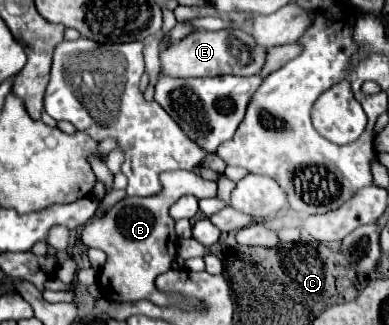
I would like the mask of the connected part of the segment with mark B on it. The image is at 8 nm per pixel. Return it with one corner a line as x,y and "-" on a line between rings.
189,170
163,172
159,180
163,186
159,194
147,198
127,196
111,206
101,220
89,222
81,232
81,240
85,246
99,248
107,254
107,262
99,272
99,286
109,300
151,300
153,304
165,306
167,296
155,288
155,278
167,272
177,256
177,234
173,228
173,218
169,216
169,206
185,194
193,194
197,198
209,198
217,194
217,186
213,180
203,180

